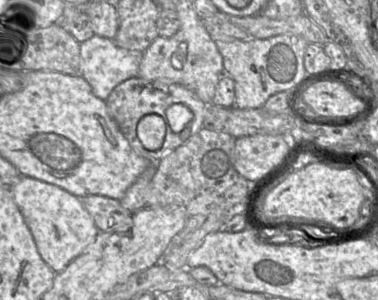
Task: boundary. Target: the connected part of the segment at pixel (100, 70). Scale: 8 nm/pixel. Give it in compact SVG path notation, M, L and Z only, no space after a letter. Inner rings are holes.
M94 34L88 40L80 43L79 74L91 86L95 96L106 100L118 84L126 79L138 77L142 57L143 52L141 51L120 48L113 39Z

